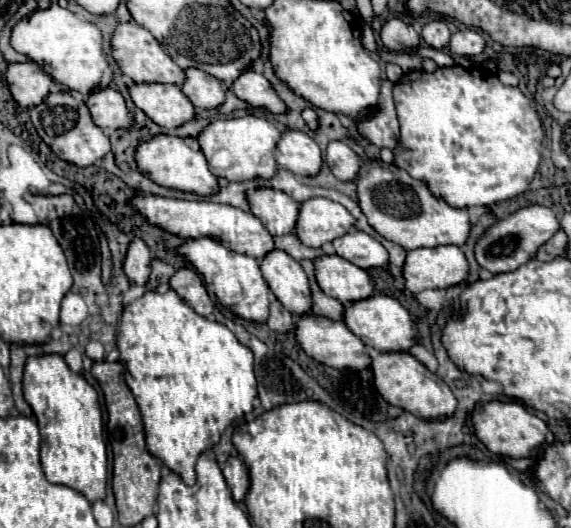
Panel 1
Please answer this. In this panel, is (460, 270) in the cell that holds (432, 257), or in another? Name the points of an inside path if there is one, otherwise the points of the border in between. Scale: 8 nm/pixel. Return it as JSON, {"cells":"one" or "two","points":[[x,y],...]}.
{"cells":"one","points":[[447,260]]}

